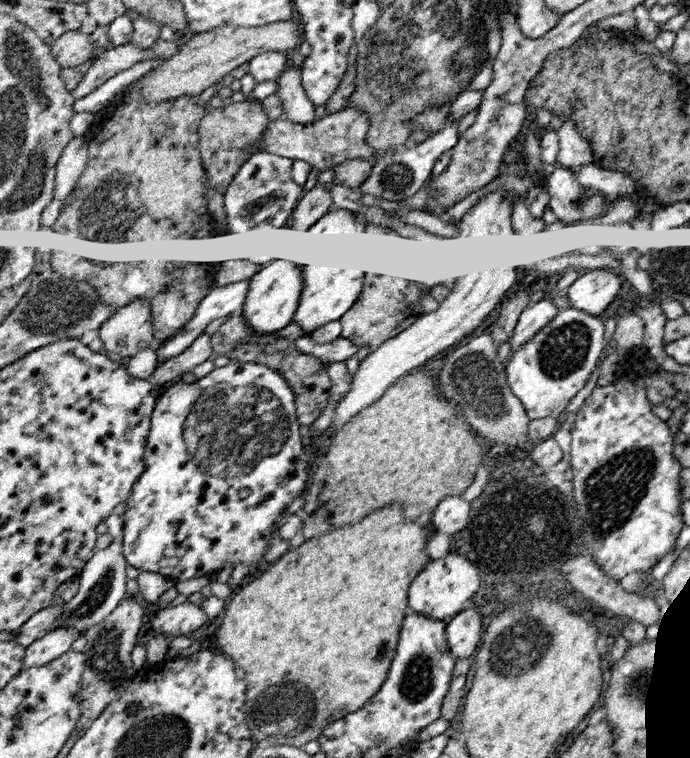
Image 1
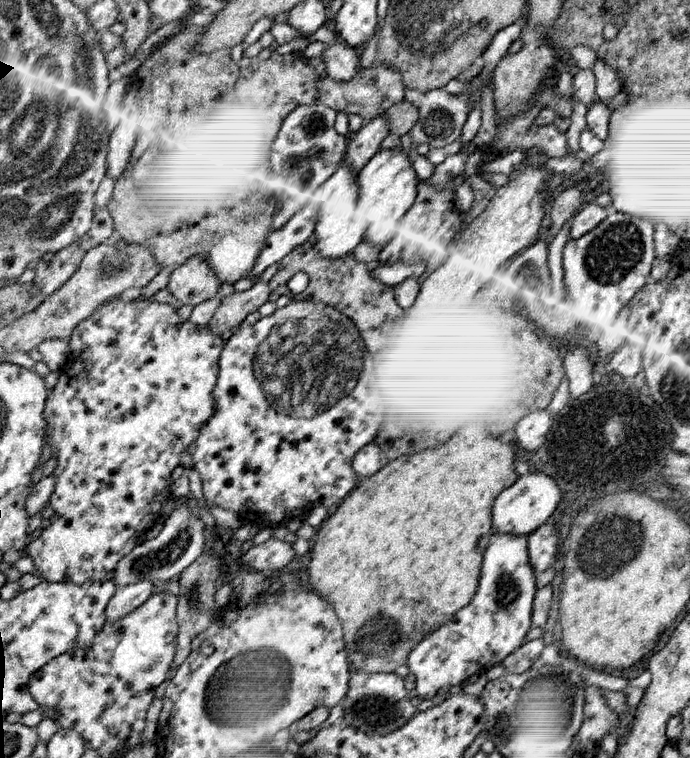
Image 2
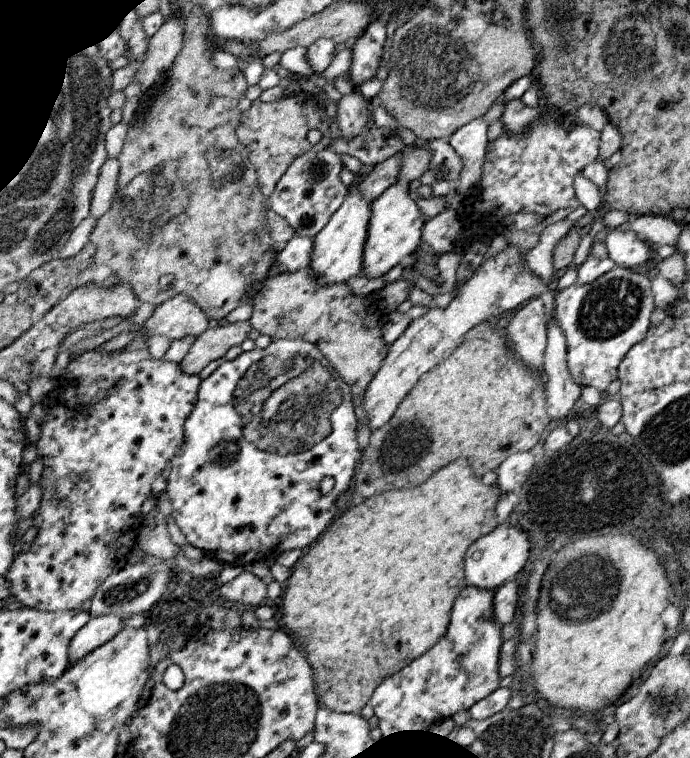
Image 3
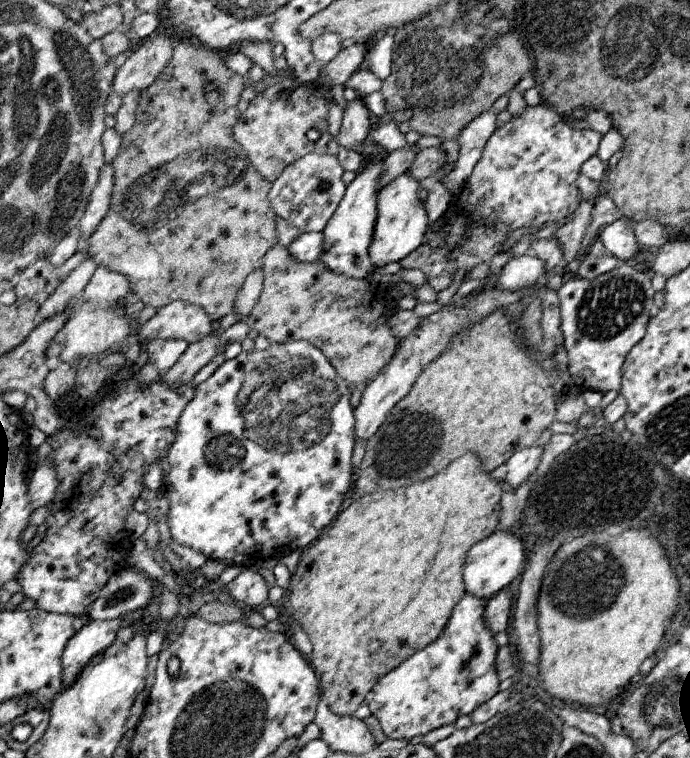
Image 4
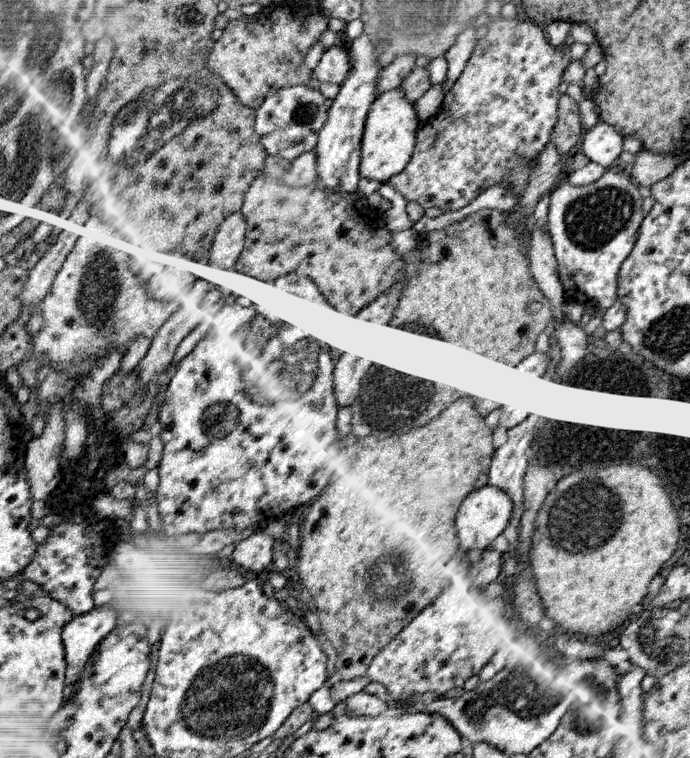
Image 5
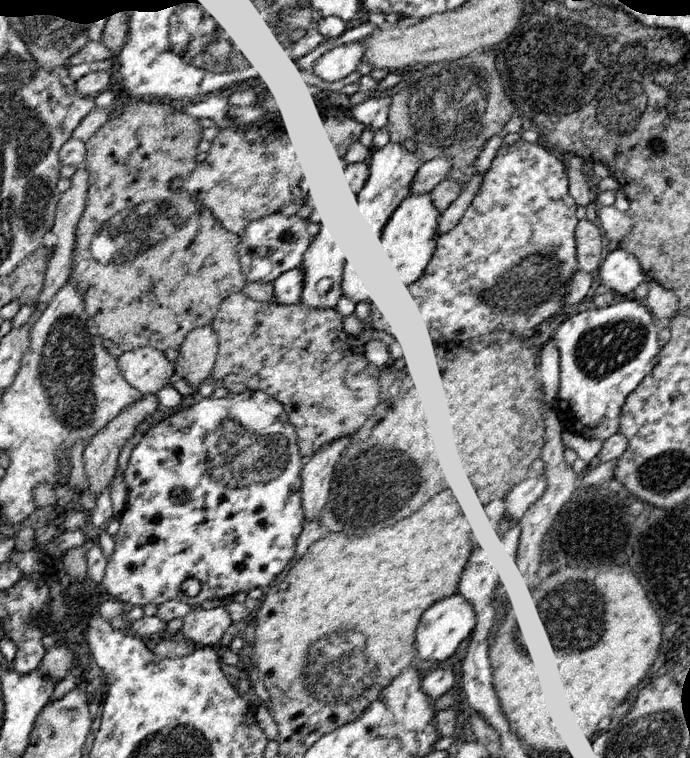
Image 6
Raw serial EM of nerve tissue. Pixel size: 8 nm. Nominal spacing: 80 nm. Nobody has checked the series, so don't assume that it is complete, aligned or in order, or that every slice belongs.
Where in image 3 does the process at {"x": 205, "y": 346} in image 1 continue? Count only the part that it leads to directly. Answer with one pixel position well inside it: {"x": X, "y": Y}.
{"x": 212, "y": 345}

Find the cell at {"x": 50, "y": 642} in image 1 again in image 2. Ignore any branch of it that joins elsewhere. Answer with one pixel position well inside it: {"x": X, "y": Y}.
{"x": 129, "y": 598}

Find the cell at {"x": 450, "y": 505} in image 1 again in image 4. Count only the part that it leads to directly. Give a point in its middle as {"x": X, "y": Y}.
{"x": 521, "y": 466}

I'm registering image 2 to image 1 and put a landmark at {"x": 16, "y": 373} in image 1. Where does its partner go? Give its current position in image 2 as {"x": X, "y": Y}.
{"x": 83, "y": 328}

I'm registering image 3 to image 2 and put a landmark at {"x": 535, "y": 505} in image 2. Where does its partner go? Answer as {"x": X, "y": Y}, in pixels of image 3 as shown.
{"x": 508, "y": 552}

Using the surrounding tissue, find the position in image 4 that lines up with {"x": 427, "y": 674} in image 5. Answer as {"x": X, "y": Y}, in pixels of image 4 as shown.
{"x": 420, "y": 713}

